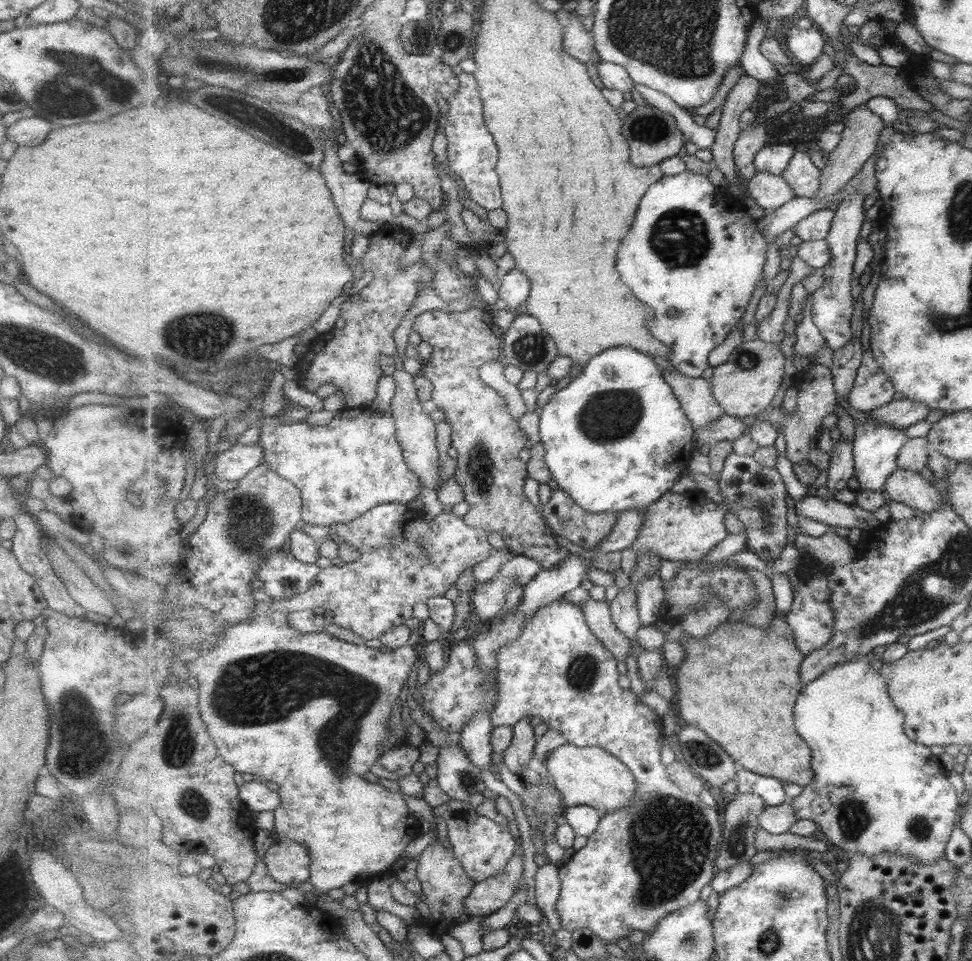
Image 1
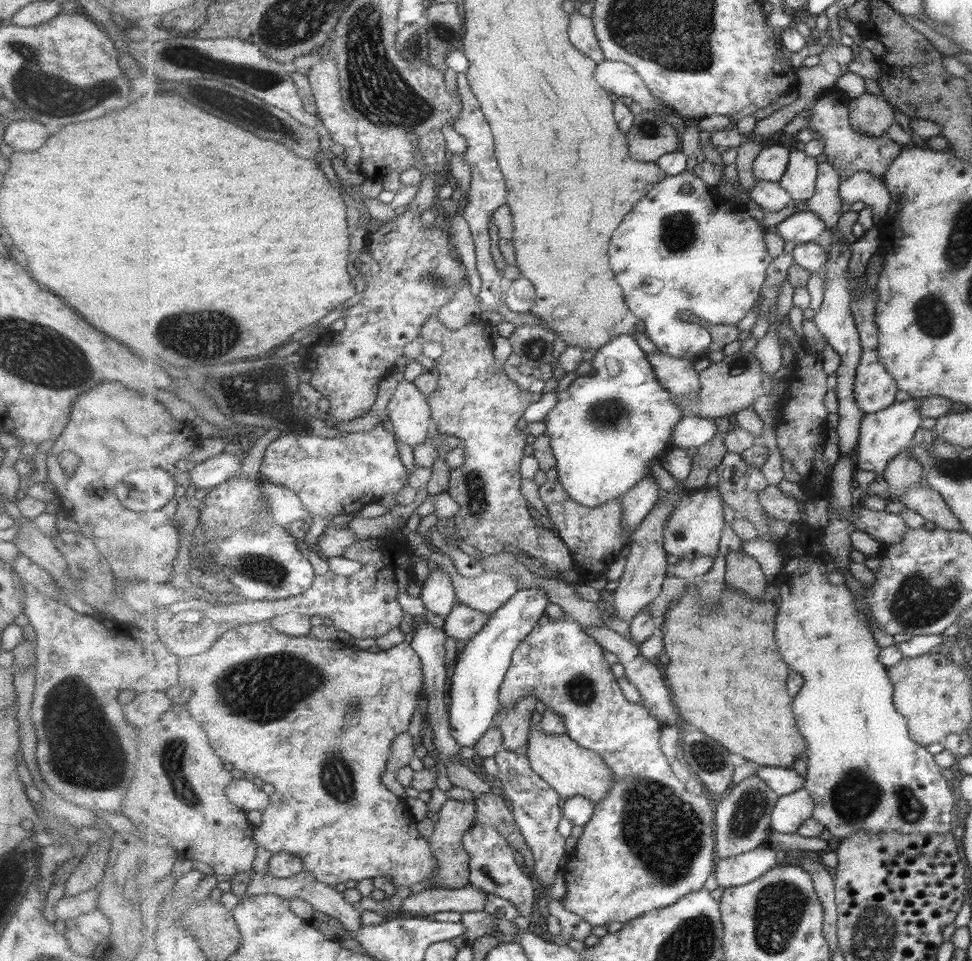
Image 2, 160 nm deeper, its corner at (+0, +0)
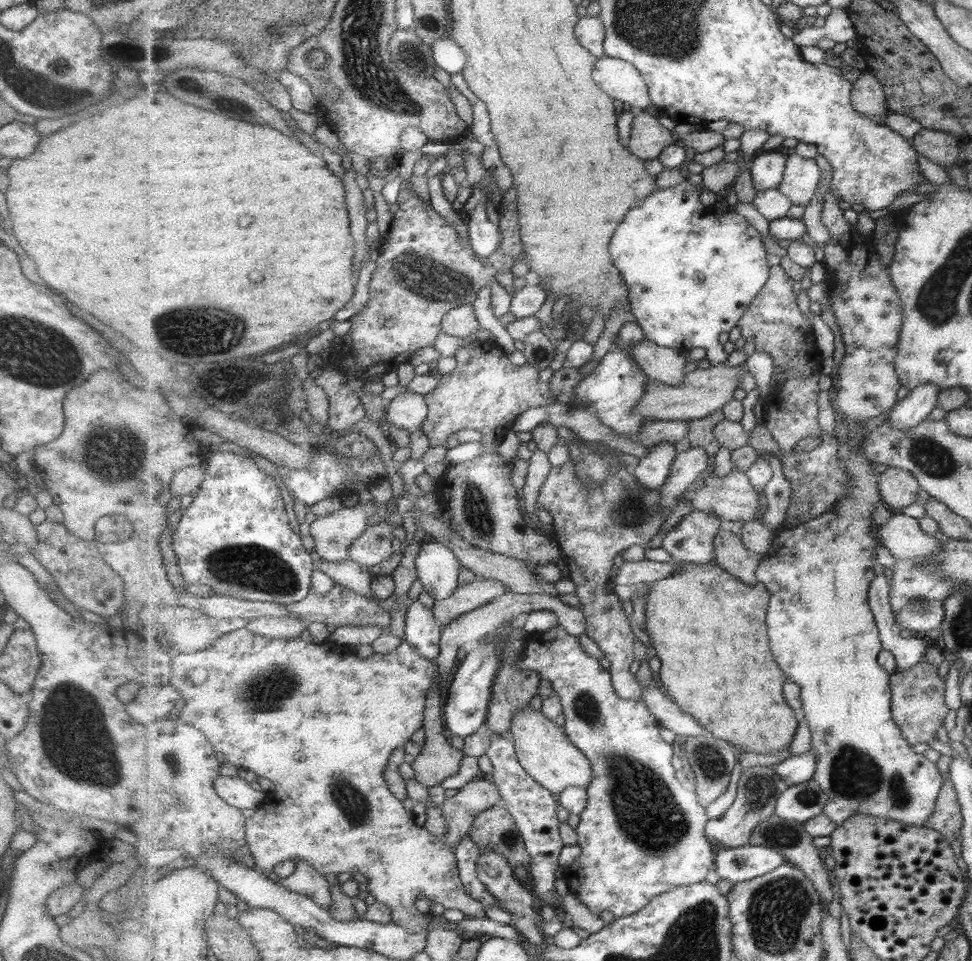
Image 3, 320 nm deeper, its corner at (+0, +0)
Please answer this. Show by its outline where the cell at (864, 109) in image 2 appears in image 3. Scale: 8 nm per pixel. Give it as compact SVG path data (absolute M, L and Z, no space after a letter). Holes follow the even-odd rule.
M863 70L858 79L853 82L852 103L862 115L881 124L886 124L886 116L890 110L887 104L887 97L884 91L884 85L880 80Z

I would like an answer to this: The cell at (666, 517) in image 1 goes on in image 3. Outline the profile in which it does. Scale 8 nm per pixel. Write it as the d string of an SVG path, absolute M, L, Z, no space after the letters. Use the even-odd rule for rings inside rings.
M692 510L665 534L662 548L678 563L715 563L715 535L724 522L713 514Z

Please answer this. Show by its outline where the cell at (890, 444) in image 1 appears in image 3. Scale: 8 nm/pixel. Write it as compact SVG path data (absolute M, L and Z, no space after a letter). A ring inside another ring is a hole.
M927 383L919 385L903 398L891 409L889 417L885 423L891 423L894 427L898 429L908 429L911 427L916 427L921 424L939 404L939 395L942 388L935 383Z

